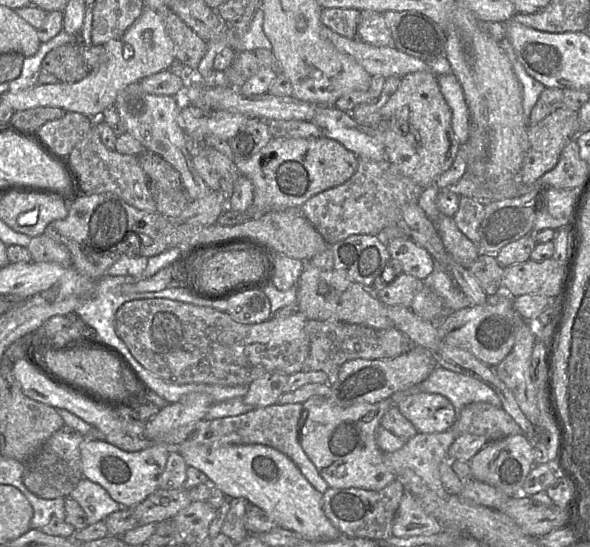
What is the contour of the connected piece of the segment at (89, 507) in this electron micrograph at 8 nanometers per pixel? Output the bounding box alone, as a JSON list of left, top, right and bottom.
[70,477,122,525]

